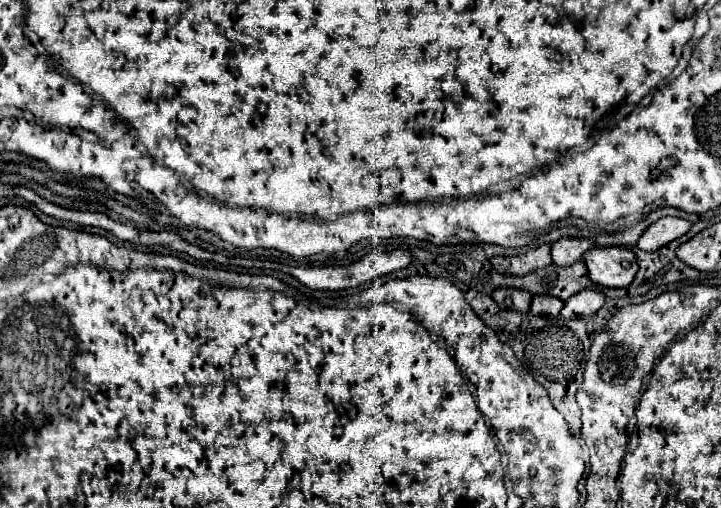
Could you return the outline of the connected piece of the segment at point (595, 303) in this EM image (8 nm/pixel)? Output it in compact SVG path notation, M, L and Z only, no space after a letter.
M581 290L577 292L577 296L571 296L563 310L561 316L571 320L571 318L581 318L581 316L591 316L593 312L597 312L605 302L605 296L597 290Z

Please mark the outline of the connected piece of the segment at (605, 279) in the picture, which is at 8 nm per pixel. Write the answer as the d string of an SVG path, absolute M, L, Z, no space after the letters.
M625 246L591 248L583 260L589 268L589 278L607 288L627 288L639 268L633 250Z

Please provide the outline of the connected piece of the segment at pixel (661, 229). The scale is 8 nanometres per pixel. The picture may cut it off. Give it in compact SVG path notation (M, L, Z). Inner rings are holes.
M671 216L659 218L655 224L651 224L641 234L641 238L637 240L637 248L645 250L645 252L655 252L655 250L663 248L665 244L669 244L669 242L677 240L679 236L683 236L689 228L691 228L689 220L671 218Z

